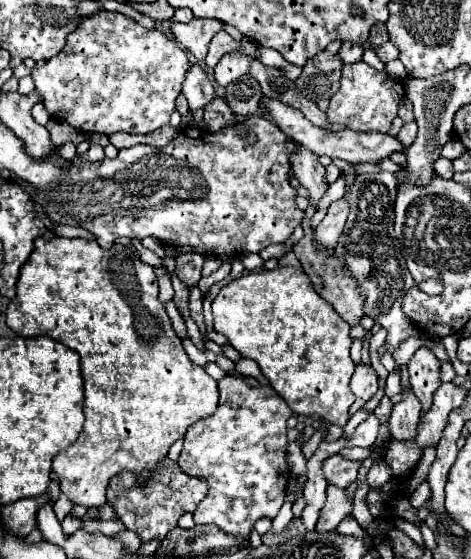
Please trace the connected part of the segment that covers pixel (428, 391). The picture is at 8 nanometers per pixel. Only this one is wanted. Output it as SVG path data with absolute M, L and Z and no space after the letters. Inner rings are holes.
M418 348L408 362L408 372L410 372L410 384L414 394L418 394L422 408L428 410L428 404L432 404L432 394L442 384L440 360L428 348Z

